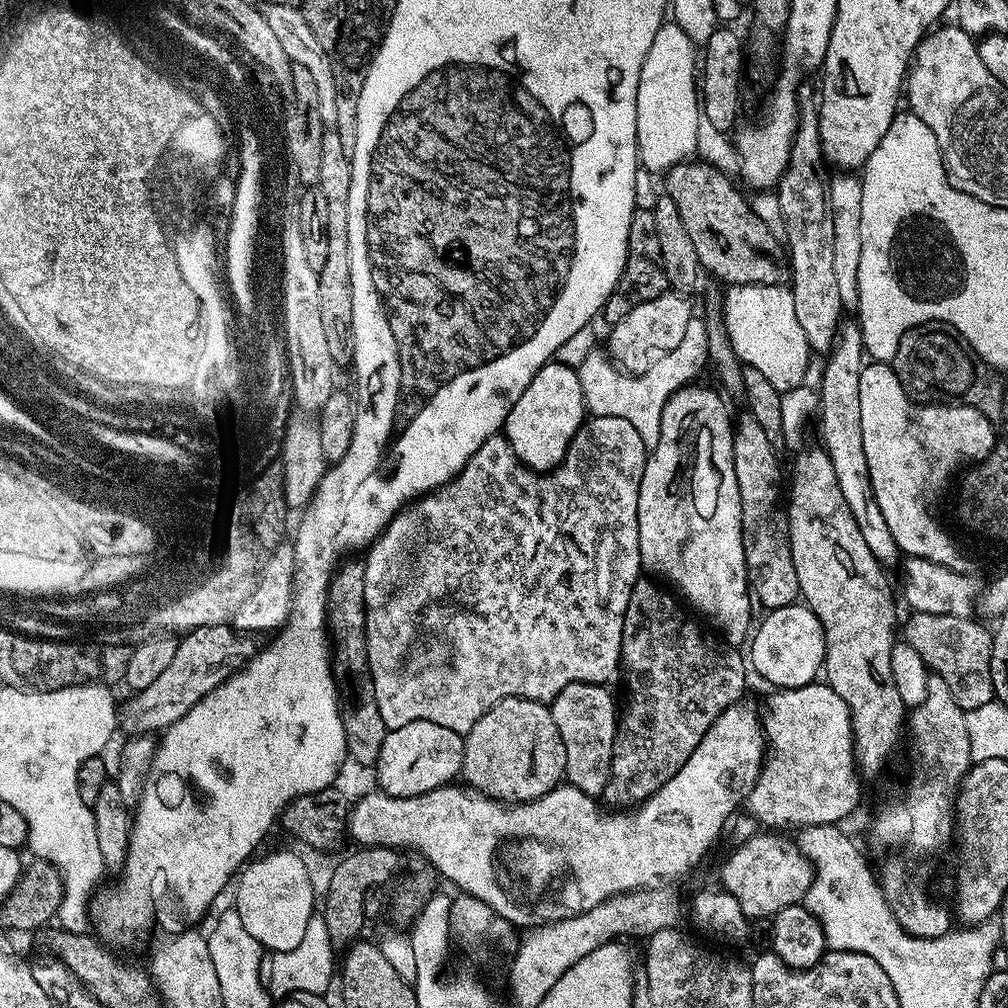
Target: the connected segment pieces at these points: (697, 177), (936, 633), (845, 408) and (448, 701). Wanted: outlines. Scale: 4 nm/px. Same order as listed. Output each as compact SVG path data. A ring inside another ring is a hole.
M685 162L683 164L675 164L672 168L669 168L666 175L662 180L663 191L674 202L674 206L678 206L678 214L682 217L682 226L686 226L686 230L690 234L690 238L694 241L694 250L698 250L698 258L700 259L700 267L707 273L713 272L720 280L725 280L725 285L731 286L734 284L784 284L790 276L790 263L786 255L786 248L781 241L776 240L772 234L770 234L769 228L762 222L761 218L758 218L754 214L754 210L751 209L749 204L749 197L743 196L738 189L732 185L733 177L725 172L720 172L712 164L705 164L703 162Z
M912 612L909 620L902 624L902 640L914 646L922 656L931 673L942 678L946 686L950 686L950 694L954 694L954 702L963 712L978 710L978 706L993 703L992 679L990 678L990 658L992 657L992 632L984 629L974 618L967 616L951 616L950 614L926 614Z
M848 319L840 321L838 339L832 351L827 353L825 360L828 361L824 364L824 373L818 385L818 418L820 416L820 432L824 438L822 446L834 466L834 476L838 478L842 496L850 506L850 514L854 514L854 522L858 522L858 530L862 530L866 546L870 546L870 554L874 554L881 564L891 566L896 559L901 559L902 553L894 534L890 534L890 526L886 526L886 518L882 518L882 510L878 507L878 498L874 498L874 486L870 482L870 466L866 466L866 450L862 446L862 414L858 406L858 382L866 363L866 353L859 323Z
M592 416L585 419L570 442L570 446L564 455L564 461L557 468L547 472L534 472L532 469L527 468L514 454L514 450L509 446L506 437L503 434L497 434L486 438L486 442L482 442L482 446L470 458L470 462L466 462L463 471L458 473L449 484L445 484L442 488L437 488L435 492L429 492L419 497L415 502L409 503L407 507L392 517L391 522L385 526L379 538L372 541L370 549L366 554L368 555L368 560L365 559L363 561L366 646L370 654L370 670L374 678L374 698L378 698L378 710L382 710L382 722L385 726L397 728L398 726L406 726L406 722L418 722L421 720L422 722L438 722L438 726L446 726L446 730L467 734L472 731L474 722L478 722L478 718L482 718L482 714L486 714L498 702L502 702L511 696L521 696L527 700L550 702L555 696L562 694L562 690L566 690L566 686L570 686L574 682L607 685L609 683L608 679L615 672L617 675L618 669L621 667L620 651L622 650L622 630L624 629L626 606L630 600L632 587L642 576L640 547L638 546L638 494L640 493L640 483L644 473L644 463L648 461L649 455L649 449L644 447L642 438L638 435L638 430L634 430L634 426L630 426L630 422L626 422L626 418L614 418L613 416Z

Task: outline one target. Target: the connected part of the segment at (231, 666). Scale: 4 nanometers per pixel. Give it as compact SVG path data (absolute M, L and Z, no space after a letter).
M231 623L202 626L179 637L174 662L146 690L129 695L128 705L122 708L122 728L128 734L160 734L178 718L188 714L206 694L226 682L244 667L258 651L251 635L237 632Z

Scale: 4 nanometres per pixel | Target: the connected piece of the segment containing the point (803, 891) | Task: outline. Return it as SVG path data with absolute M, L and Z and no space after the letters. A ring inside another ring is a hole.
M764 830L749 840L741 840L724 864L723 891L730 893L750 918L774 917L786 906L801 903L812 885L811 860L804 857L795 842L780 836Z

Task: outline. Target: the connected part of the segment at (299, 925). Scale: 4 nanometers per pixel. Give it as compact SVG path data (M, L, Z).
M276 852L255 860L244 865L235 881L234 911L261 948L269 953L294 950L306 935L306 925L314 915L312 907L318 904L318 892L312 889L312 876L303 858L292 852Z

